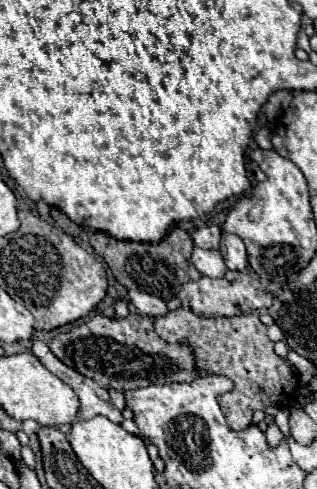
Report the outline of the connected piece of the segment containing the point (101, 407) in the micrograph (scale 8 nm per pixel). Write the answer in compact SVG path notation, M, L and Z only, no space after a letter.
M35 340L33 346L31 346L31 352L41 360L41 364L49 372L53 372L57 378L61 378L65 384L69 384L75 390L75 394L77 394L77 398L81 402L81 416L85 420L95 418L99 414L107 416L111 422L117 422L117 424L121 424L125 420L121 410L117 410L113 406L113 402L109 398L109 392L105 388L97 386L97 382L93 382L91 378L75 372L73 368L69 368L61 360L57 360L53 356L53 352L47 348L45 342Z

